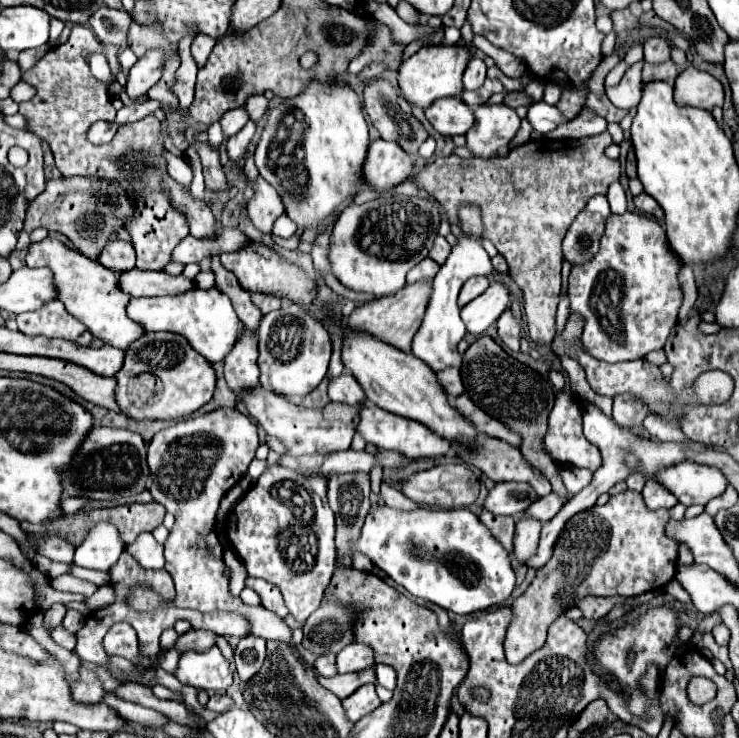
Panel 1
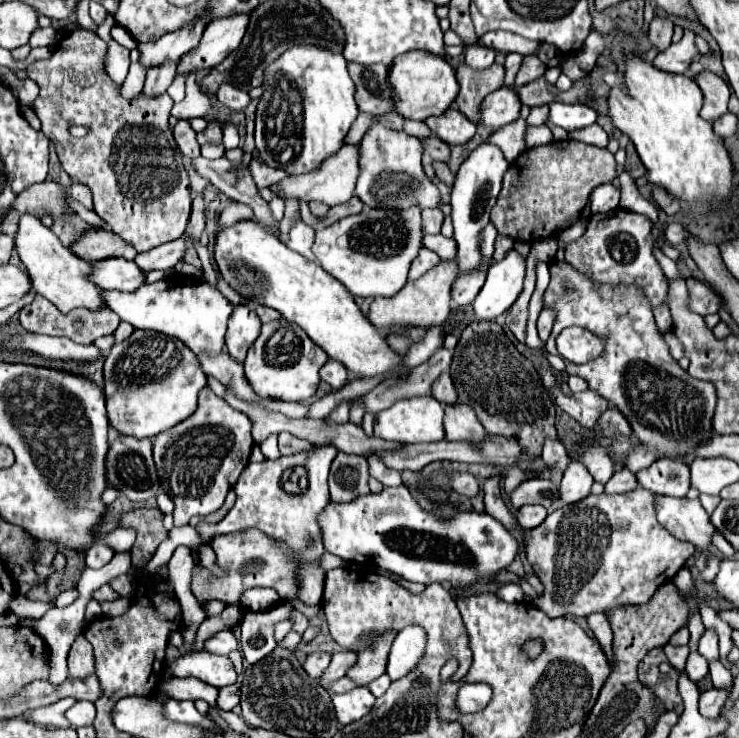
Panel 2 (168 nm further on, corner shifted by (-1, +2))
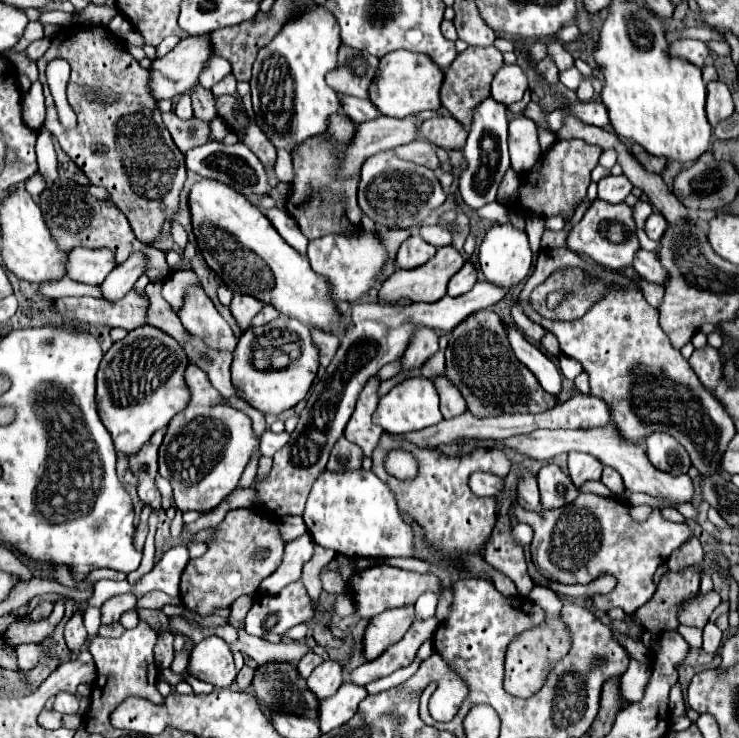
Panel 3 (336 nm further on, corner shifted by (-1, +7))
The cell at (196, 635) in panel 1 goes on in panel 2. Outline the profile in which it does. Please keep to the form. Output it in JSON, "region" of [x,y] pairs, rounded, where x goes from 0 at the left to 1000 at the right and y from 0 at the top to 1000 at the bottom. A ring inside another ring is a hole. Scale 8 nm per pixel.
{"region":[[[306,852],[306,855],[298,855],[298,858],[292,858],[290,863],[284,863],[284,866],[279,869],[279,879],[281,879],[284,885],[309,888],[311,882],[322,879],[322,869],[319,869],[317,858],[314,858],[311,852]]]}

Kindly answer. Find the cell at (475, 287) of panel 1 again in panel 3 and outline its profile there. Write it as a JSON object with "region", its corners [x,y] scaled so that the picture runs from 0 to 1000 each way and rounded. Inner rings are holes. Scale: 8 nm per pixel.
{"region":[[[631,355],[620,366],[620,371],[614,371],[614,377],[609,377],[609,382],[606,382],[606,398],[609,401],[625,401],[625,398],[631,398],[631,396],[639,393],[639,388],[644,385],[644,379],[647,379],[644,360],[639,355]]]}

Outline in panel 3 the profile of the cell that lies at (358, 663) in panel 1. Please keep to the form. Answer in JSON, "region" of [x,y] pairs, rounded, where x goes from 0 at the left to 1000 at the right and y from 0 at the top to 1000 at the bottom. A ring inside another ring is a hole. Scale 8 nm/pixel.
{"region":[[[441,894],[417,919],[417,932],[436,949],[449,943],[463,930],[463,902],[455,894]]]}

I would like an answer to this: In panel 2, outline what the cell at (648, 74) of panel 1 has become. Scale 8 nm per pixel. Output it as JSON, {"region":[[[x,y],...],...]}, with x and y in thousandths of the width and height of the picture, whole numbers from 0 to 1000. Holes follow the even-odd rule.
{"region":[[[926,39],[926,50],[917,58],[909,58],[904,66],[899,66],[885,80],[885,88],[904,99],[928,99],[942,75],[945,66],[939,58],[939,45],[934,39]]]}

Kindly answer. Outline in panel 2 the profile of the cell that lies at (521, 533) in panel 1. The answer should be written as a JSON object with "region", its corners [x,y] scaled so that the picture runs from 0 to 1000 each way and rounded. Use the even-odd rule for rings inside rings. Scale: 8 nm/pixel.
{"region":[[[712,684],[698,692],[698,703],[706,717],[723,717],[739,703],[742,692],[733,684]]]}

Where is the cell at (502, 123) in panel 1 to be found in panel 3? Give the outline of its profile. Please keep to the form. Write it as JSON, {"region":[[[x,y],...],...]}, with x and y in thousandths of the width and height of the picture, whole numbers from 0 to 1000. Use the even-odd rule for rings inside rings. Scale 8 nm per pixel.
{"region":[[[682,87],[666,108],[666,133],[671,138],[679,138],[682,144],[706,136],[712,122],[714,122],[714,108],[701,87],[693,89]]]}

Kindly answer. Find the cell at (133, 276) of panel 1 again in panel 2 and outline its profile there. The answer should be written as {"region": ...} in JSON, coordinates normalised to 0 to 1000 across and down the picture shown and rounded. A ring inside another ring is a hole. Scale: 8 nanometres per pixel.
{"region":[[[135,351],[133,356],[122,356],[122,381],[138,392],[160,392],[160,394],[181,394],[198,383],[198,370],[187,367],[181,354],[173,351]]]}

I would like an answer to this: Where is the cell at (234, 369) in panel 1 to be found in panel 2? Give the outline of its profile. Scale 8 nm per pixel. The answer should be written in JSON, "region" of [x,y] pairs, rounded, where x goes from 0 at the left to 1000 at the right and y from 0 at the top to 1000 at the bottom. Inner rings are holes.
{"region":[[[319,413],[311,435],[309,435],[309,451],[306,451],[306,473],[309,478],[327,489],[333,484],[333,476],[338,465],[352,454],[352,432],[344,424],[338,413]]]}

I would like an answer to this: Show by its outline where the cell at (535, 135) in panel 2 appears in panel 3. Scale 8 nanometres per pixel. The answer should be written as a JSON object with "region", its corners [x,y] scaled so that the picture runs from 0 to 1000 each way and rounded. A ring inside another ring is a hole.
{"region":[[[698,157],[687,171],[687,201],[693,230],[701,236],[717,230],[733,209],[728,171],[712,157]]]}

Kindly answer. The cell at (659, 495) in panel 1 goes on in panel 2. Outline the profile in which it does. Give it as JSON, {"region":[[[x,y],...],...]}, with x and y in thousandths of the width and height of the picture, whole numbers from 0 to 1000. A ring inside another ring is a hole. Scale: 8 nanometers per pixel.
{"region":[[[890,622],[861,641],[863,654],[885,671],[928,673],[934,663],[934,633],[915,622]]]}

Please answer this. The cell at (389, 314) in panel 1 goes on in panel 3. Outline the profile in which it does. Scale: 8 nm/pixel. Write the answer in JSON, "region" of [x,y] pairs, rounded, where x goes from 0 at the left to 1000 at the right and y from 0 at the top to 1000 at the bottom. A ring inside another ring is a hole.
{"region":[[[598,333],[593,336],[590,347],[582,350],[574,360],[566,360],[560,366],[536,366],[525,379],[520,379],[512,404],[520,409],[541,409],[544,404],[552,404],[555,409],[593,409],[604,401],[604,385],[606,379],[625,363],[628,350],[614,333]]]}

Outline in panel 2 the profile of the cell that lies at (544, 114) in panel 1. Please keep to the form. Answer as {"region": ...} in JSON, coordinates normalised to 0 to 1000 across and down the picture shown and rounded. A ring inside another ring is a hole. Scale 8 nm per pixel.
{"region":[[[744,140],[744,164],[766,178],[790,175],[806,167],[806,150],[788,140]]]}

